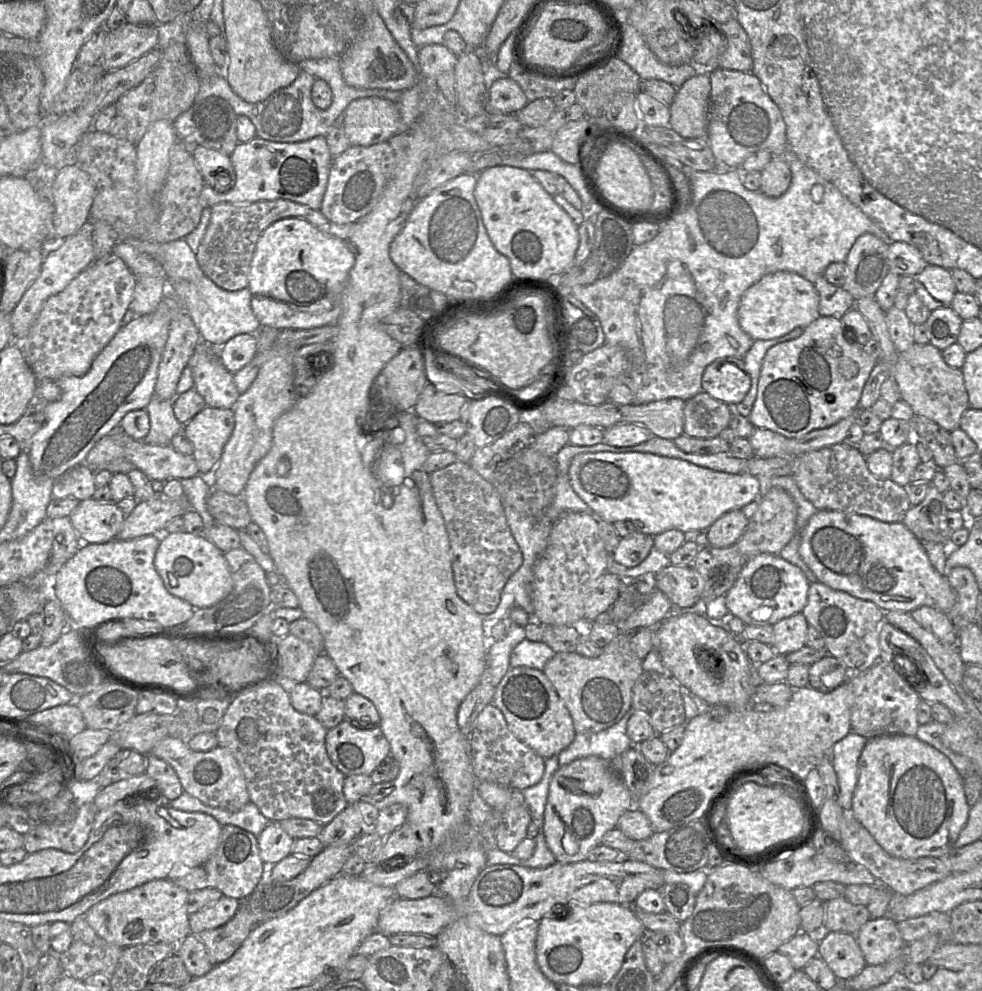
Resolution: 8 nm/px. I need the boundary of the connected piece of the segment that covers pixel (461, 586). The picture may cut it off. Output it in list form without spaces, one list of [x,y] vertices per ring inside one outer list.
[[[455,461],[430,474],[430,483],[436,504],[443,516],[452,550],[452,570],[458,595],[478,614],[493,613],[501,592],[510,578],[522,565],[522,552],[507,524],[503,503],[493,484],[481,477],[469,463]]]

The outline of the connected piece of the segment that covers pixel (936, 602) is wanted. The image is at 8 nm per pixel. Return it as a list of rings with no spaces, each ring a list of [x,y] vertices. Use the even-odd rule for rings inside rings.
[[[819,510],[809,519],[802,532],[799,553],[818,582],[871,601],[884,612],[911,613],[921,606],[930,606],[948,614],[956,601],[955,592],[946,576],[934,569],[920,541],[902,522],[887,523],[856,513]]]

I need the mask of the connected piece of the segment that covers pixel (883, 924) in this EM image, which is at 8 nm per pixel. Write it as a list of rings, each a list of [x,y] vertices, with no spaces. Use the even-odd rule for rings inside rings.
[[[891,916],[870,918],[855,934],[867,965],[879,965],[893,959],[906,945]]]

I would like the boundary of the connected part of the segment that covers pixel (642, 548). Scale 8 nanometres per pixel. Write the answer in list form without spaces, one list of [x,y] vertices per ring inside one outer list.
[[[635,531],[622,537],[613,552],[613,559],[626,567],[635,567],[642,563],[654,547],[654,536]]]

